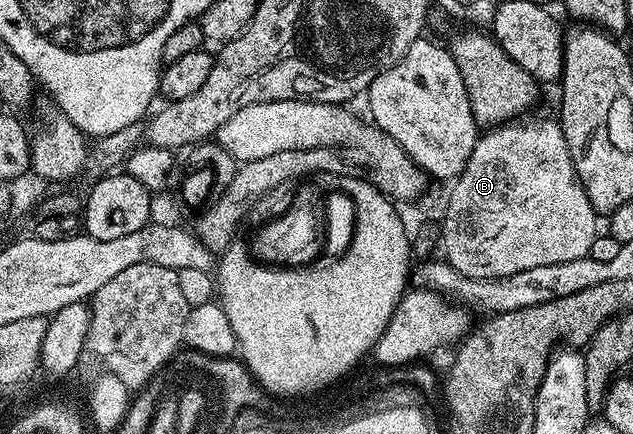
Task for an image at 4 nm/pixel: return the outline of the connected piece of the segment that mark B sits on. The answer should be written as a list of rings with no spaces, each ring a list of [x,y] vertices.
[[[525,116],[498,125],[487,130],[485,135],[477,136],[476,146],[466,163],[466,167],[460,172],[454,184],[451,186],[452,194],[448,197],[448,206],[444,209],[444,253],[449,265],[455,267],[462,275],[475,277],[476,279],[490,279],[491,277],[509,277],[518,275],[518,271],[530,271],[530,267],[543,267],[545,263],[570,263],[570,259],[582,259],[588,256],[590,247],[598,235],[596,220],[598,214],[596,208],[590,203],[582,183],[576,177],[574,163],[570,159],[570,151],[566,147],[566,139],[560,130],[559,120],[548,117]]]

